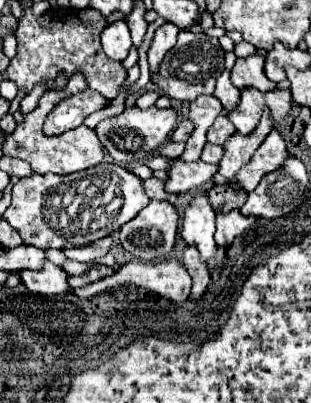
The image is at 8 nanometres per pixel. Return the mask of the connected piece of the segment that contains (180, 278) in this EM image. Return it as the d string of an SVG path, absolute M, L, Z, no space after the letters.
M135 259L135 261L125 263L115 275L105 277L98 282L84 287L72 289L71 292L78 297L89 298L101 292L108 291L113 287L117 287L119 283L133 283L133 285L139 285L139 287L147 287L147 289L155 291L157 295L161 295L161 297L165 297L165 299L169 299L169 301L173 301L173 303L183 303L183 301L187 301L189 291L191 291L191 277L187 275L187 269L181 265L179 259L165 259L163 263L139 263L139 261Z

